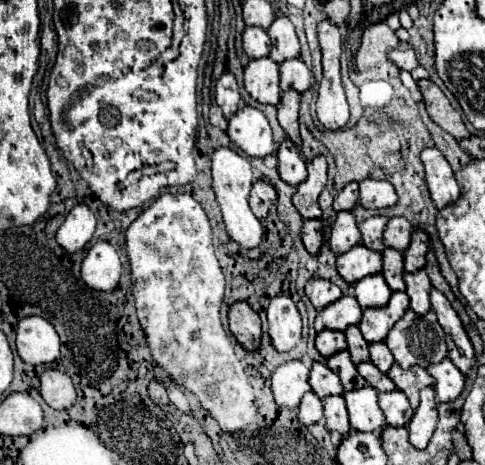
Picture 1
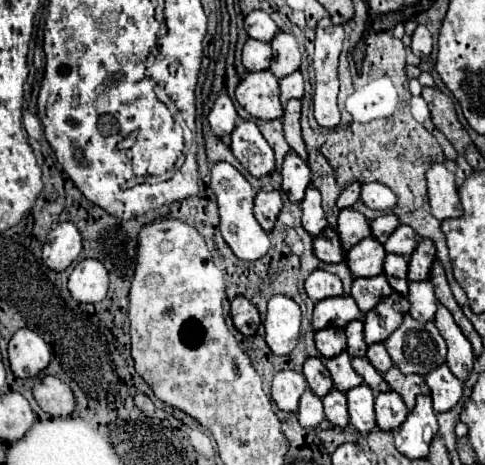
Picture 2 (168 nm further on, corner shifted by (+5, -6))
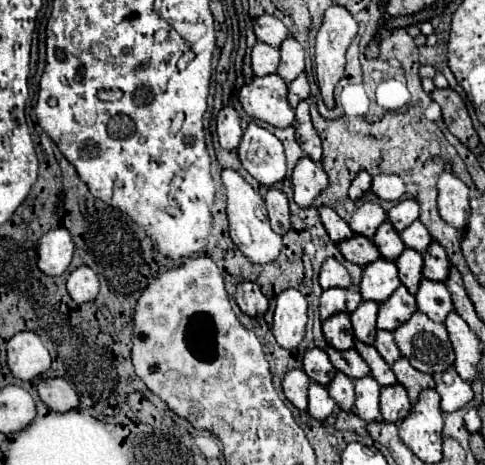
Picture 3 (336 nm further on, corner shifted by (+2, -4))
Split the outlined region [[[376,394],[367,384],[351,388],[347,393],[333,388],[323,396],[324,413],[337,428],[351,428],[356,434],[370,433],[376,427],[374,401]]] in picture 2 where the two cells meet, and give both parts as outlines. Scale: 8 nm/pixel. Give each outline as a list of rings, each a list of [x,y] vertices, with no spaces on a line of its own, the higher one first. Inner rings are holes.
[[[367,384],[351,388],[346,393],[348,399],[349,428],[356,434],[370,433],[376,427],[374,401],[376,394]]]
[[[333,388],[323,396],[324,413],[329,422],[337,428],[349,428],[348,399],[346,393]]]

